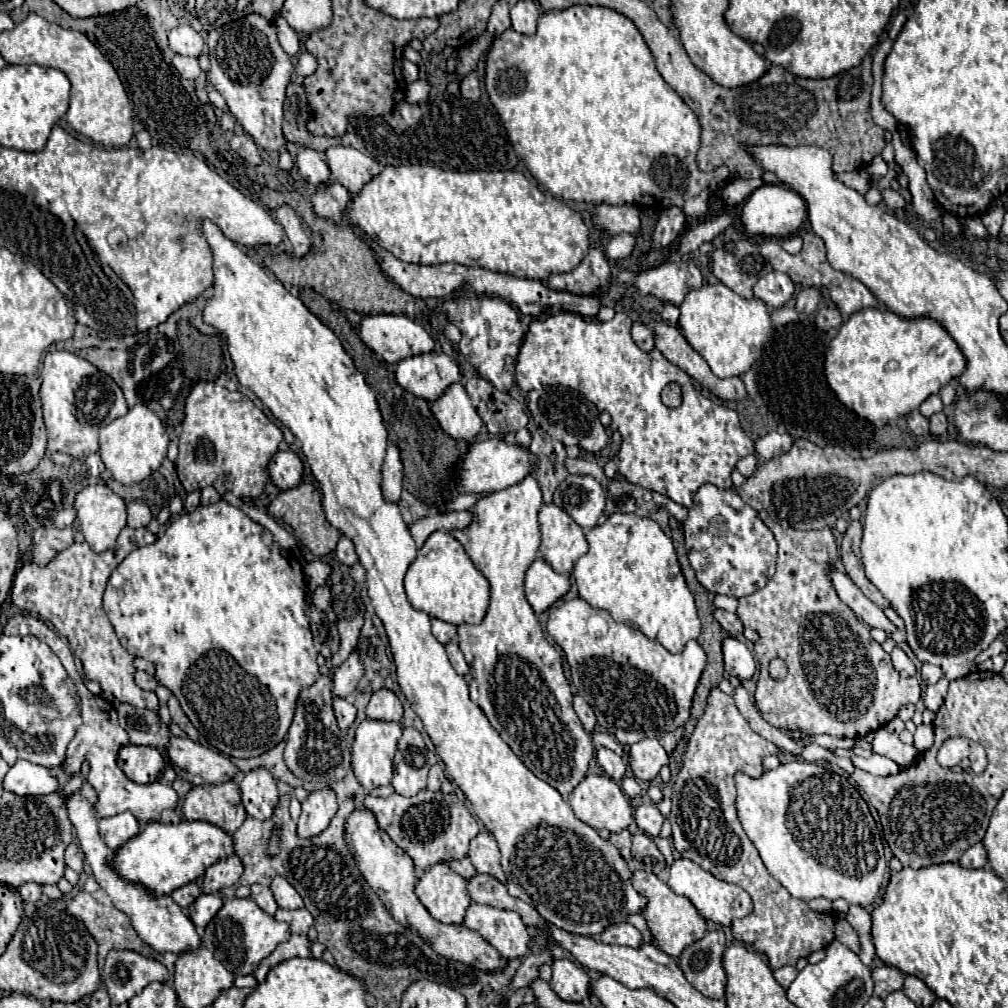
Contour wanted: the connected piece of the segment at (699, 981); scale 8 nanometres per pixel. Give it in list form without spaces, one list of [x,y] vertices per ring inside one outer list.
[[[711,931],[679,955],[679,967],[687,981],[709,999],[721,999],[725,995],[725,973],[721,965],[723,949],[725,933]]]

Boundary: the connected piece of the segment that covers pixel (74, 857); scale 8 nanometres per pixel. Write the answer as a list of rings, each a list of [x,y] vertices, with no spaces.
[[[71,843],[67,847],[67,851],[65,851],[65,863],[67,863],[67,867],[71,867],[77,873],[83,873],[83,859],[85,859],[85,855],[83,855],[81,847],[77,843]]]

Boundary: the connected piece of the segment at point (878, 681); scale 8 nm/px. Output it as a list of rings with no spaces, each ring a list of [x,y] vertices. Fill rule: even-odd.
[[[759,511],[759,517],[761,517],[763,523],[773,531],[773,535],[775,535],[775,539],[777,539],[777,543],[779,543],[777,573],[775,573],[775,577],[773,577],[763,589],[759,589],[759,591],[753,593],[753,595],[747,595],[747,597],[739,599],[737,617],[743,621],[743,625],[749,625],[751,629],[755,629],[755,631],[761,635],[761,641],[755,645],[755,655],[757,655],[757,659],[759,659],[759,671],[761,671],[761,673],[759,673],[759,681],[757,681],[757,691],[755,691],[755,703],[757,703],[757,709],[761,711],[763,719],[765,719],[769,725],[773,725],[773,727],[777,727],[777,729],[783,729],[783,731],[797,731],[797,729],[799,729],[801,733],[809,733],[809,735],[823,735],[823,733],[827,733],[827,735],[835,735],[835,737],[863,737],[865,733],[887,725],[887,723],[897,715],[897,711],[899,711],[901,705],[917,703],[917,701],[919,701],[919,695],[921,695],[919,679],[917,679],[917,677],[907,677],[907,679],[901,677],[901,675],[893,669],[889,653],[885,653],[885,651],[881,649],[881,645],[879,645],[877,641],[871,639],[869,627],[867,627],[863,621],[859,621],[859,619],[855,617],[855,613],[853,613],[845,603],[841,603],[841,599],[837,597],[837,593],[835,593],[835,589],[833,589],[833,585],[831,585],[831,581],[829,581],[829,577],[827,577],[827,565],[833,563],[833,561],[837,559],[837,545],[835,545],[835,537],[833,537],[831,529],[829,529],[829,527],[819,529],[819,531],[783,529],[783,527],[777,525],[765,511]],[[777,657],[783,659],[783,661],[787,663],[787,677],[785,677],[785,679],[779,679],[779,681],[777,681],[777,679],[771,679],[771,675],[769,675],[769,671],[767,671],[769,661],[771,661],[771,659],[777,659]]]

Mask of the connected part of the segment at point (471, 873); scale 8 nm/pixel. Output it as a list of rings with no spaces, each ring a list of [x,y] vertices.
[[[463,857],[461,861],[451,861],[451,863],[449,863],[449,867],[451,867],[455,873],[459,873],[465,881],[471,881],[471,879],[477,875],[477,871],[475,871],[473,863],[471,863],[467,857]]]

